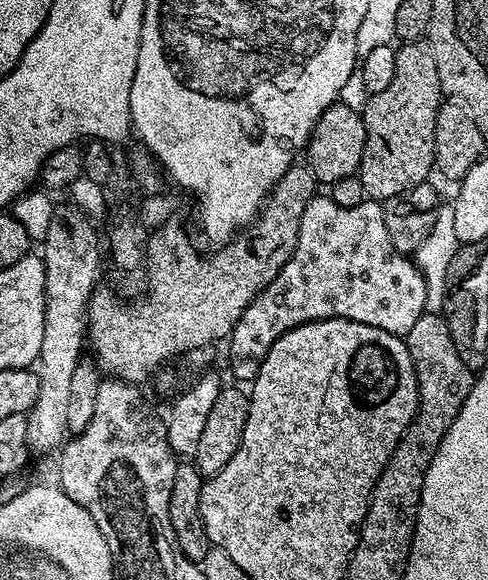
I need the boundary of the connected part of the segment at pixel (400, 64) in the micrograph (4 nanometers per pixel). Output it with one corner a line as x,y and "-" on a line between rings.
410,41
397,49
395,59
395,75
383,91
372,94
368,98
363,116
365,119
365,150
361,160
359,176
366,198
384,203
393,197
409,193
417,185
426,184
430,180
429,172
435,166
435,119
443,100
443,90
439,83
439,67
435,67
435,55
428,44
421,41

